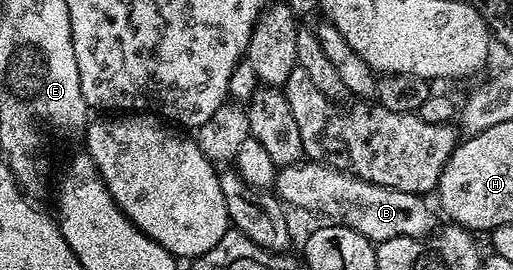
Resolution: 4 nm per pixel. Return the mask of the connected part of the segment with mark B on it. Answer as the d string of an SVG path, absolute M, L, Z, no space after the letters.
M315 161L287 165L277 170L276 196L286 206L306 209L309 213L322 213L322 218L338 225L346 225L359 231L374 243L400 237L427 237L438 228L438 214L419 193L395 191L382 185L372 185L362 177L354 177L342 169L319 165Z

